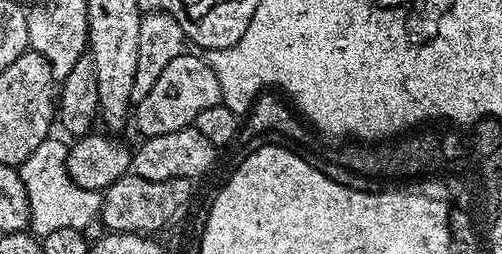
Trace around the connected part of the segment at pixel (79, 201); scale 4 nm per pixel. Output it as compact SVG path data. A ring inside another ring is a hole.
M50 136L31 152L18 167L23 186L27 190L30 231L39 238L60 228L84 230L100 215L104 193L100 190L79 188L67 175L67 152L70 145Z

